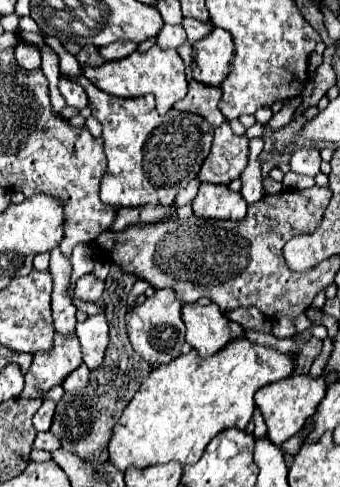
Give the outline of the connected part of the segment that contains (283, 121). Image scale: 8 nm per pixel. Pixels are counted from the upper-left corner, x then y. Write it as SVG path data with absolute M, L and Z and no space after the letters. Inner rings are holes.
M298 98L298 100L288 100L288 102L284 104L284 108L282 108L278 114L274 114L274 116L272 116L272 120L268 122L270 130L280 130L282 126L286 126L286 124L290 122L290 118L292 118L294 110L298 108L298 104L300 104L300 98Z

